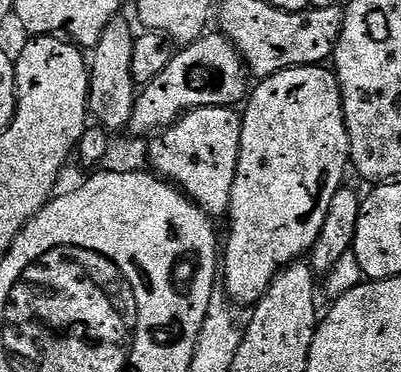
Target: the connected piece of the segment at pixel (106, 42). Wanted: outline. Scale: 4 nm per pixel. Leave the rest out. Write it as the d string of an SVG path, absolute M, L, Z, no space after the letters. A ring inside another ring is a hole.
M116 18L101 30L101 38L89 60L91 85L87 106L94 123L112 134L130 129L137 85L133 78L133 50L136 36L125 18ZM95 56L95 57L94 57Z

